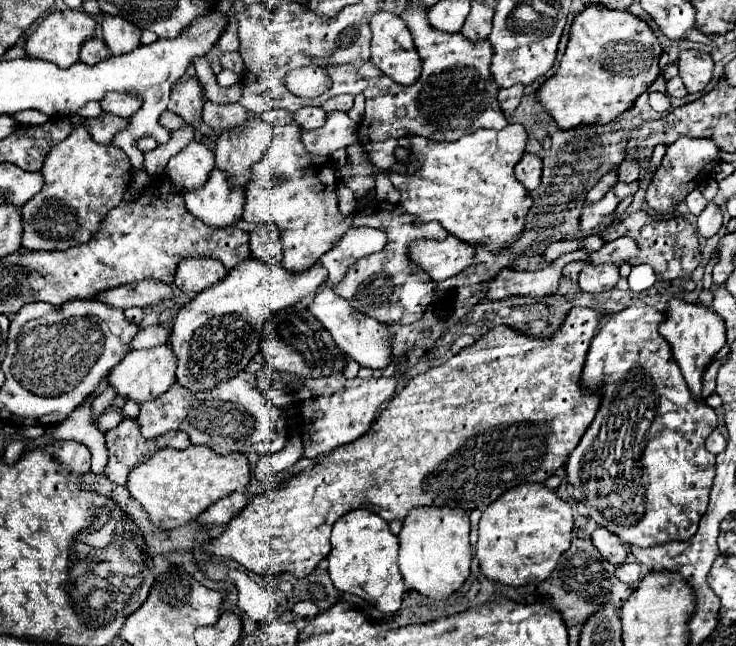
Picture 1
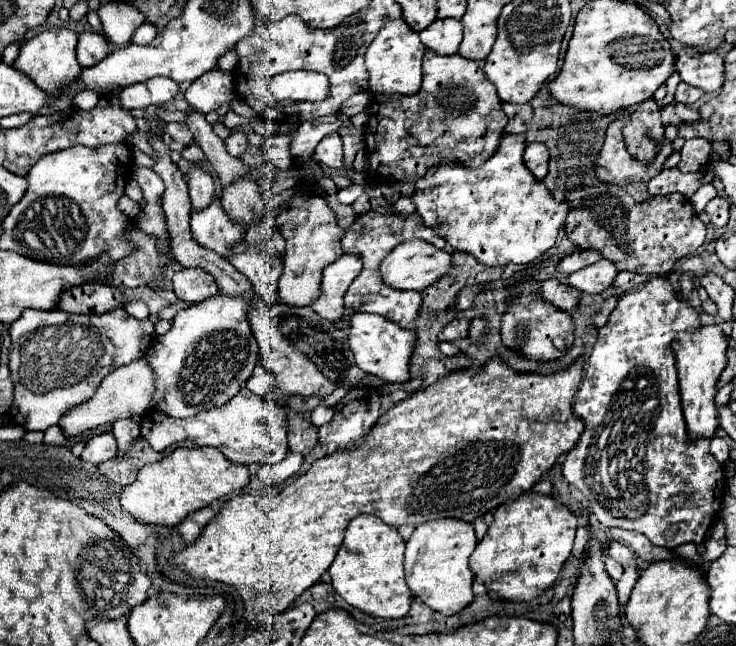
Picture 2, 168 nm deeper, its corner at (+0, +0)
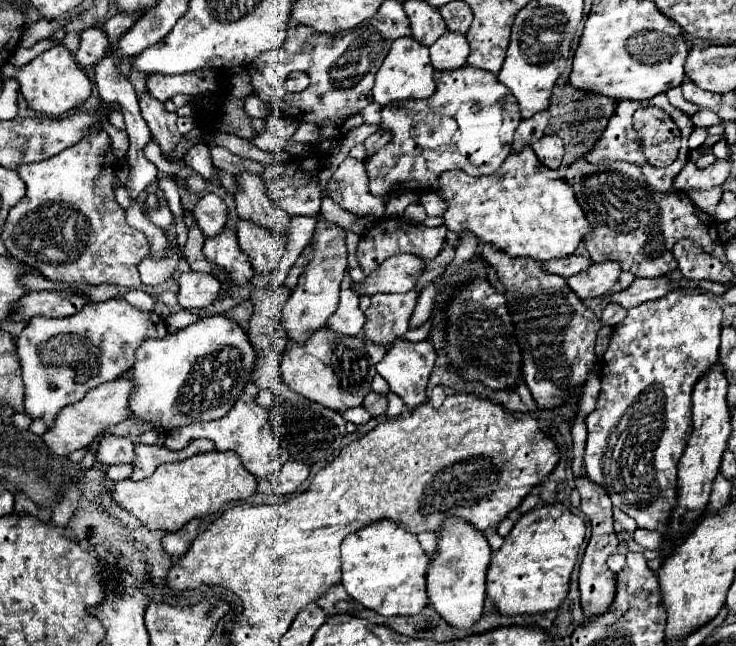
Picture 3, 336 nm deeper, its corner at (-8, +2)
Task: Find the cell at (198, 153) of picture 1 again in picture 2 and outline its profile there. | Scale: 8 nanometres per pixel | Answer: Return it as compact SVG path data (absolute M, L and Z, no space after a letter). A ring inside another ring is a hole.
M190 164L186 172L186 182L190 190L190 200L196 210L208 206L214 198L214 180L208 170L204 170L200 164Z

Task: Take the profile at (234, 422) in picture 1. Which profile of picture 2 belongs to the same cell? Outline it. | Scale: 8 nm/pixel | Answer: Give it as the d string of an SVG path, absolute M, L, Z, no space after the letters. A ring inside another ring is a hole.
M242 388L240 394L232 398L232 402L226 402L224 406L214 410L206 410L204 414L194 414L192 418L168 418L168 414L148 412L140 422L140 436L146 438L156 452L164 450L174 442L190 440L196 446L214 446L228 460L238 464L274 464L288 454L284 424L286 414L288 410L284 406L276 406L270 400Z

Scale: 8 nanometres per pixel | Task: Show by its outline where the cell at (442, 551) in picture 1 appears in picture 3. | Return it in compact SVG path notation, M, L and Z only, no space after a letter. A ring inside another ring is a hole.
M446 520L438 540L438 556L432 560L426 578L430 604L444 618L446 624L468 630L480 620L486 600L484 582L490 556L492 548L488 546L488 540L480 530L472 528L472 524L466 524L464 520Z

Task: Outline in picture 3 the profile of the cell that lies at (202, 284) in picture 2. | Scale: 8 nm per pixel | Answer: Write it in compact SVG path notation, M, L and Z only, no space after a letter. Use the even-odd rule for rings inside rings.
M186 272L178 278L180 292L178 292L178 304L186 310L198 310L210 306L222 288L220 280L212 274L200 274L200 272Z

